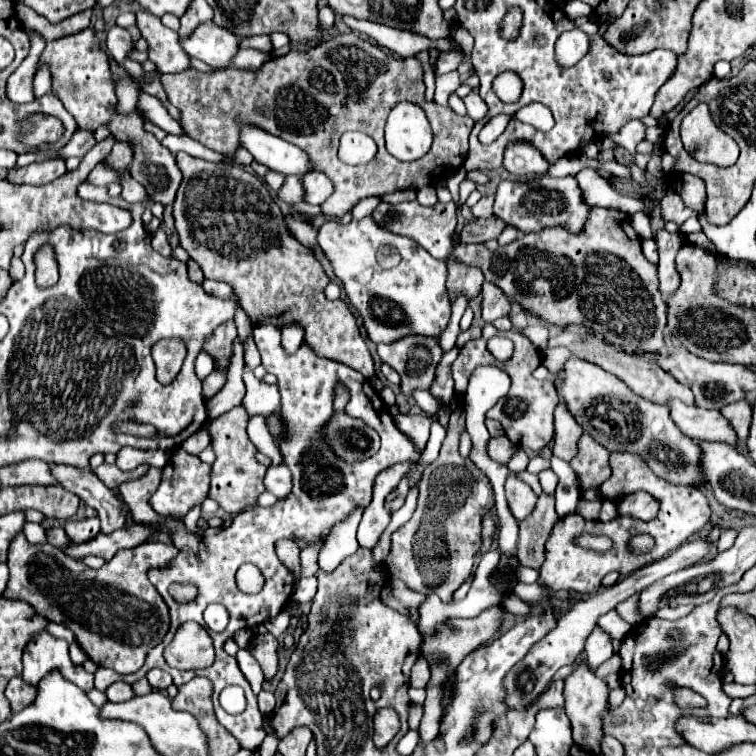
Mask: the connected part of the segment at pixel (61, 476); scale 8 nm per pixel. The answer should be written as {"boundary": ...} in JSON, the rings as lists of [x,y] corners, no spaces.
{"boundary":[[[51,465],[51,475],[57,483],[79,495],[87,505],[95,507],[101,519],[101,533],[109,535],[125,525],[125,509],[115,499],[113,491],[103,485],[103,481],[89,469],[73,465]]]}

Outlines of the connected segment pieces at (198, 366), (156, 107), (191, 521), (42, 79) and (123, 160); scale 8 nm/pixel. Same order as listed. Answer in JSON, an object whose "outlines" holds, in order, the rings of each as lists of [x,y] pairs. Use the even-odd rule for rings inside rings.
{"outlines":[[[[199,353],[195,359],[195,373],[199,379],[205,379],[209,373],[213,371],[213,359],[209,359],[209,355]]],[[[141,95],[139,97],[139,111],[145,115],[145,119],[149,119],[151,123],[155,123],[163,131],[173,133],[173,135],[183,135],[179,123],[167,113],[167,109],[163,107],[163,103],[159,103],[157,99],[153,99],[149,95]]],[[[197,505],[197,507],[195,507],[195,513],[193,513],[193,515],[191,515],[191,513],[189,513],[189,515],[185,515],[185,521],[183,521],[183,523],[185,523],[187,531],[195,533],[197,537],[203,537],[203,529],[199,529],[199,527],[197,527],[197,521],[199,521],[199,517],[201,517],[201,507]]],[[[37,71],[37,75],[35,75],[35,79],[33,79],[33,95],[39,99],[39,97],[43,97],[43,95],[47,95],[49,93],[49,87],[51,87],[51,81],[49,81],[49,71]]],[[[117,143],[111,153],[107,155],[107,159],[103,159],[101,163],[103,165],[109,165],[109,167],[115,167],[115,169],[121,169],[121,167],[127,167],[129,165],[129,147],[125,147],[125,143]]]]}

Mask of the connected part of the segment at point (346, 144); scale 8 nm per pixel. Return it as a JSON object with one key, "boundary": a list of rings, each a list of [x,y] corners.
{"boundary":[[[343,133],[339,145],[339,159],[349,165],[369,163],[375,157],[375,143],[365,133]]]}

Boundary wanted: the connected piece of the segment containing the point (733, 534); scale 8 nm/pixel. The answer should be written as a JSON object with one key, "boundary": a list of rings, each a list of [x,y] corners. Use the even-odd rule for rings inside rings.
{"boundary":[[[728,529],[722,531],[719,540],[717,541],[718,553],[729,549],[733,544],[738,535],[735,529]]]}

